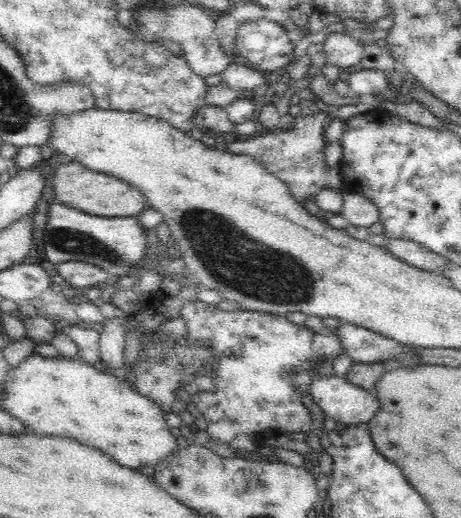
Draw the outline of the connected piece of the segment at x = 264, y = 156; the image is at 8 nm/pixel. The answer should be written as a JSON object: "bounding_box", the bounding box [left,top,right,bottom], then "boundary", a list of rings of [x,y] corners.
{"bounding_box":[220,112,345,208],"boundary":[[[323,112],[306,116],[298,115],[291,130],[258,131],[255,133],[255,138],[235,140],[220,145],[227,152],[251,156],[267,172],[287,183],[295,201],[306,208],[311,202],[311,196],[314,196],[321,188],[345,189],[339,168],[329,168],[324,160],[324,149],[327,143],[324,128],[328,119]]]}

